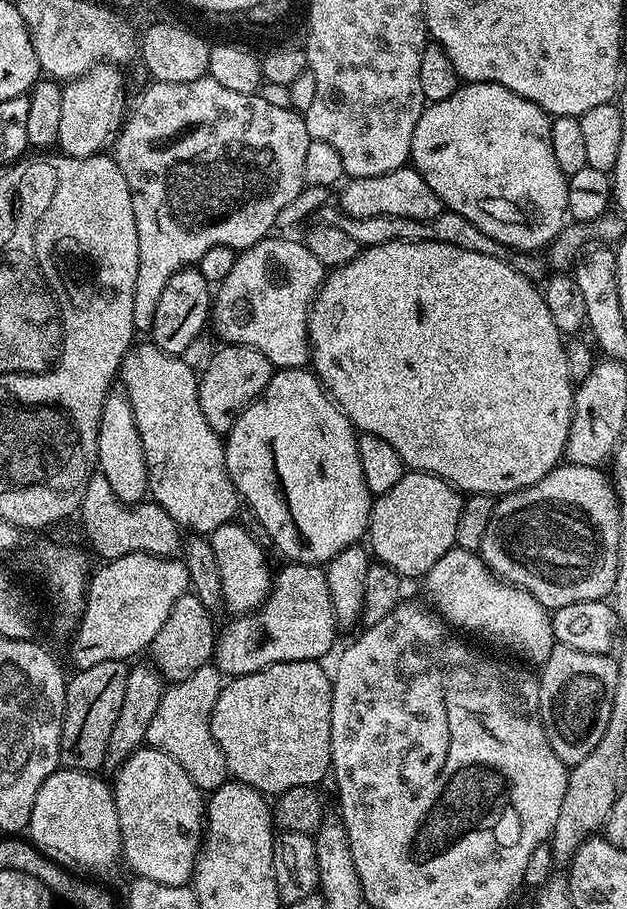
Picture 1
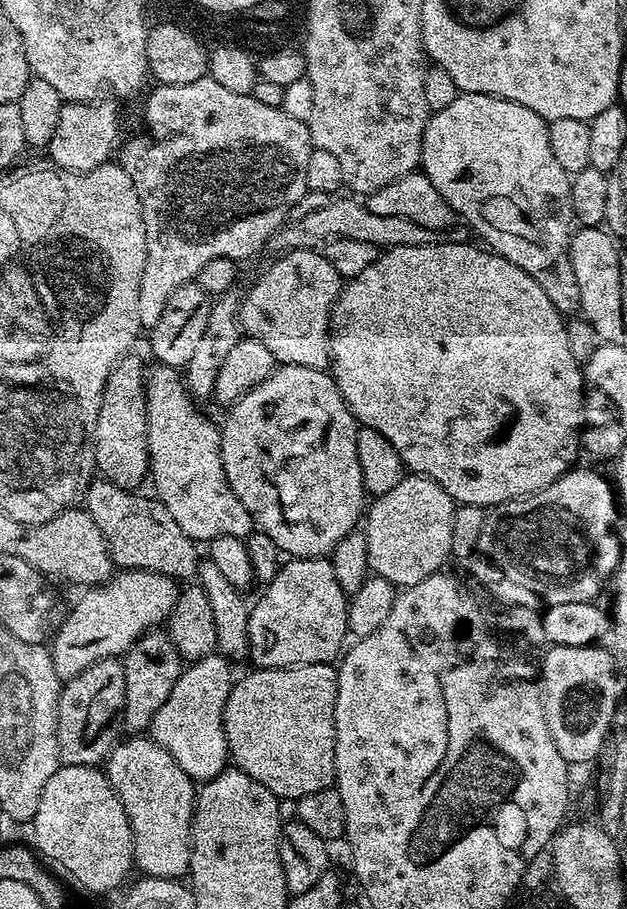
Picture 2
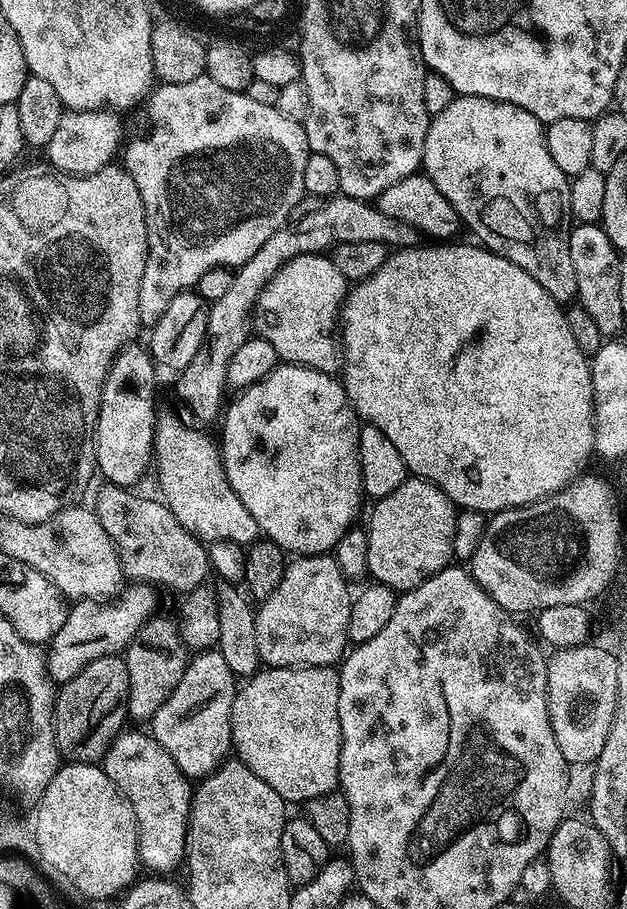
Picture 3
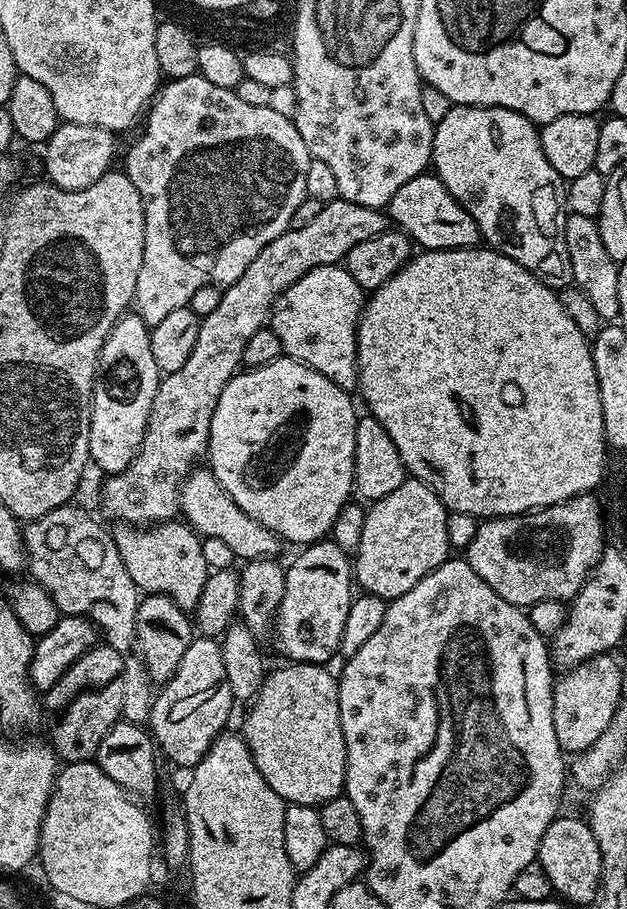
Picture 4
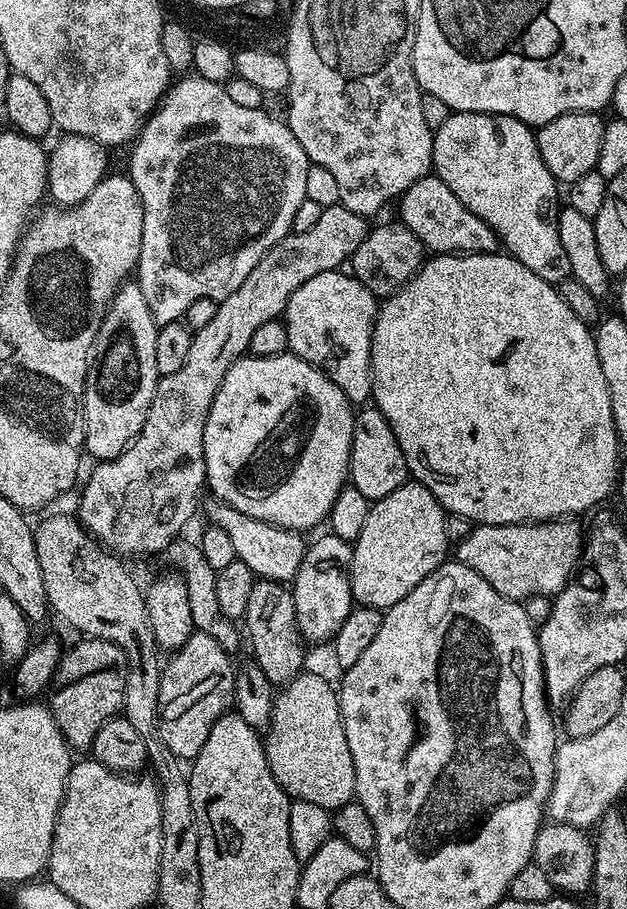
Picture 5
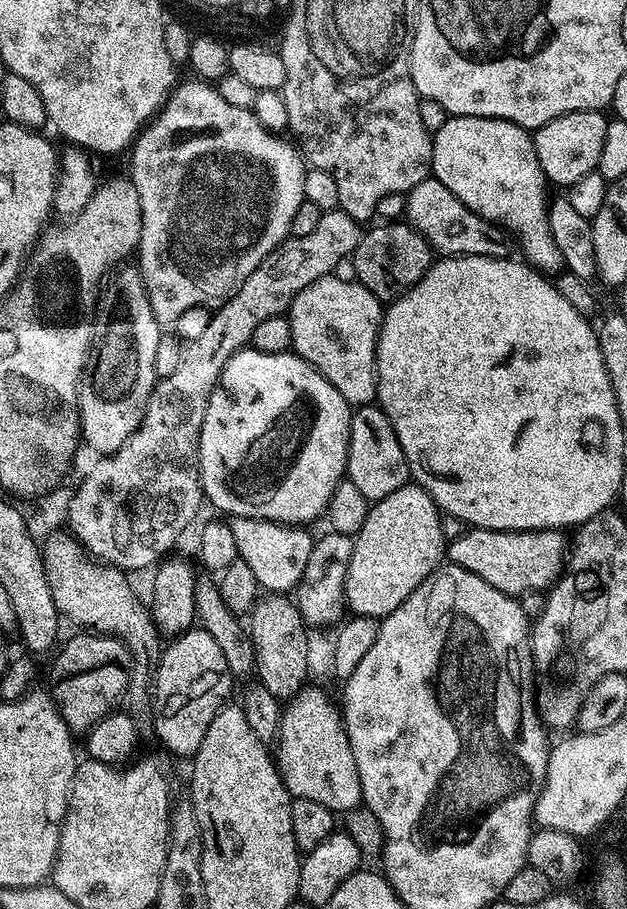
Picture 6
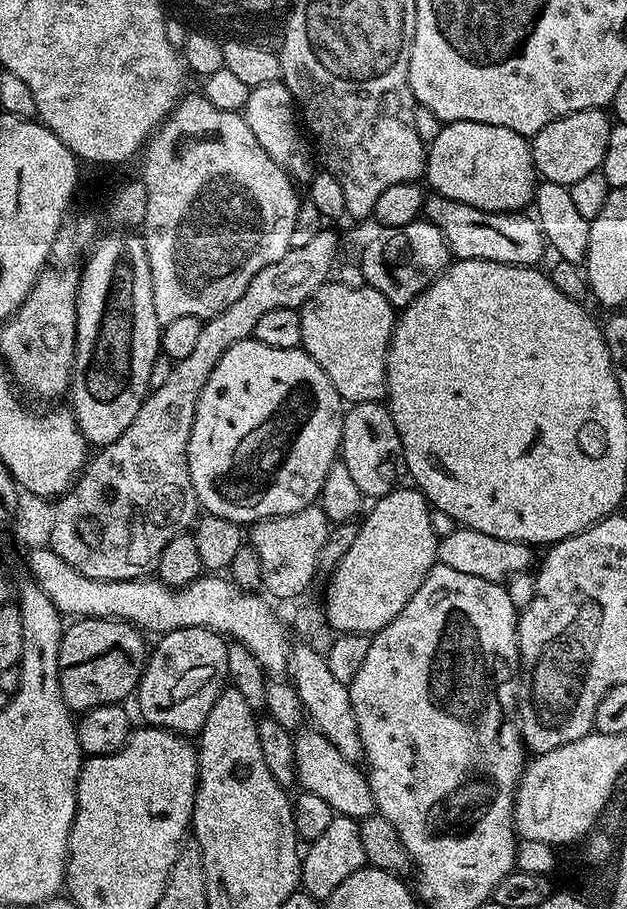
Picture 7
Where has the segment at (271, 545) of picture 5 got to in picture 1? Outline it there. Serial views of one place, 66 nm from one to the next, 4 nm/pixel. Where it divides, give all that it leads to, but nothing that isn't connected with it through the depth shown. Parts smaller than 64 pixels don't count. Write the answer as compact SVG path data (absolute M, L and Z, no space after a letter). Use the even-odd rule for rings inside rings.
M151 342L145 344L137 343L135 346L129 348L127 354L124 356L124 362L120 366L119 375L124 376L124 386L126 394L132 403L132 408L135 410L136 425L138 432L142 438L142 450L146 458L146 466L148 467L148 491L151 499L155 503L160 504L166 510L166 514L170 514L170 518L174 518L174 522L179 524L181 529L192 531L192 534L210 534L214 530L218 530L224 524L231 524L237 519L238 513L242 508L242 497L236 491L236 485L233 484L232 479L228 476L228 467L224 461L224 444L221 437L213 430L206 422L206 418L200 409L200 397L198 395L198 376L197 373L192 373L192 368L187 364L187 359L179 356L168 356L157 348Z

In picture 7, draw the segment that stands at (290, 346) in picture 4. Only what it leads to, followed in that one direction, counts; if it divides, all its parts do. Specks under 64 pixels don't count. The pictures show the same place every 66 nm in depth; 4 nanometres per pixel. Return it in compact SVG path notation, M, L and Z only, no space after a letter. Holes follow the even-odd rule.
M325 282L298 309L302 318L300 347L322 366L341 400L349 405L383 401L388 391L388 343L396 329L397 309L378 290L332 283Z

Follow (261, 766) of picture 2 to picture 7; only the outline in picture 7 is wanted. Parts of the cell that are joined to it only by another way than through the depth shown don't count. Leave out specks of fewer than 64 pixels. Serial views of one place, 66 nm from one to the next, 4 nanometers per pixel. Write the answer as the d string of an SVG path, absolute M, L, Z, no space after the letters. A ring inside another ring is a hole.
M309 730L301 731L295 737L296 742L296 778L299 787L310 794L318 794L318 798L330 802L333 813L350 816L359 822L367 816L376 812L374 794L368 785L367 775L363 771L356 769L357 765L353 761L347 760L330 742L330 738L323 736L321 732Z

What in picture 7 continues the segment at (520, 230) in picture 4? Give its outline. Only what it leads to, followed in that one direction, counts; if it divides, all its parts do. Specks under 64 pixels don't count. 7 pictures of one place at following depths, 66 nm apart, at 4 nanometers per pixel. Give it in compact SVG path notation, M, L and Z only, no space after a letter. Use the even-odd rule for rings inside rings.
M454 120L441 127L438 138L427 145L424 176L431 191L454 202L474 206L487 212L518 212L533 203L538 183L538 173L532 164L532 145L522 134L506 126L494 126L486 122Z

